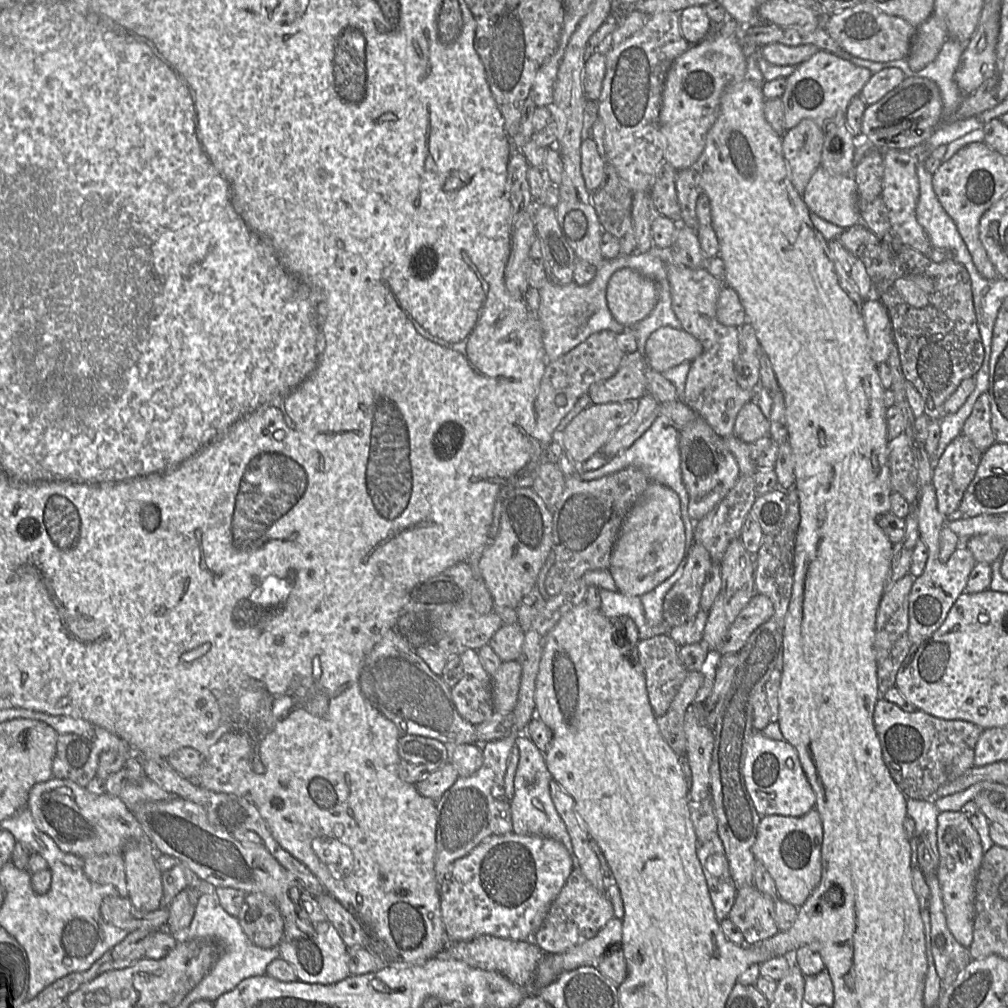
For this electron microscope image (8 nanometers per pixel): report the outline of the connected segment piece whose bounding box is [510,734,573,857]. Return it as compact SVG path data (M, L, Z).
M526 734L515 739L519 748L519 763L514 777L514 795L511 799L513 832L518 835L539 835L561 842L573 857L573 848L566 825L557 812L550 795L549 784L553 779L542 753Z

